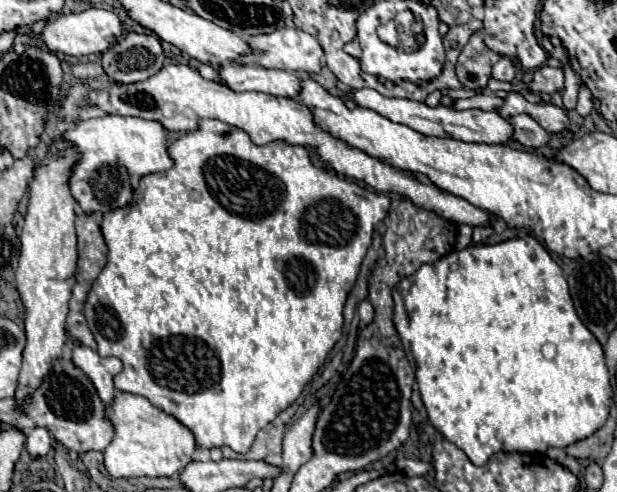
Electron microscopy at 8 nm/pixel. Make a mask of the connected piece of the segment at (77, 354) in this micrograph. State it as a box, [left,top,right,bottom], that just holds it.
[72,344,122,404]

